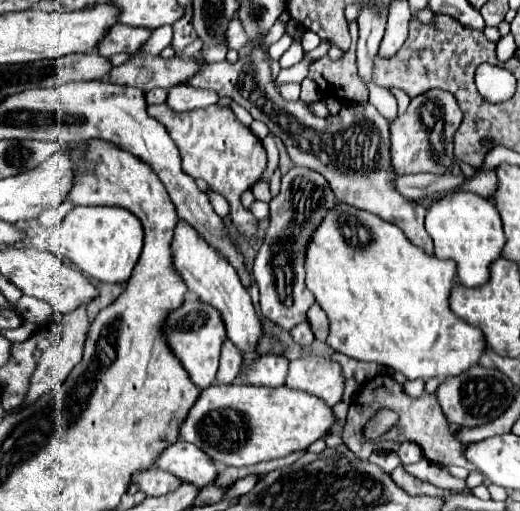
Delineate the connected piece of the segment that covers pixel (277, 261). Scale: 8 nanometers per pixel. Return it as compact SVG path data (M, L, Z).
M295 166L281 178L281 190L275 198L271 198L269 204L271 204L269 230L255 258L253 280L257 282L261 292L261 310L265 318L269 318L275 326L283 330L291 330L305 320L311 304L315 304L315 298L305 288L303 282L305 246L313 230L323 220L323 216L335 206L335 194L319 172Z

